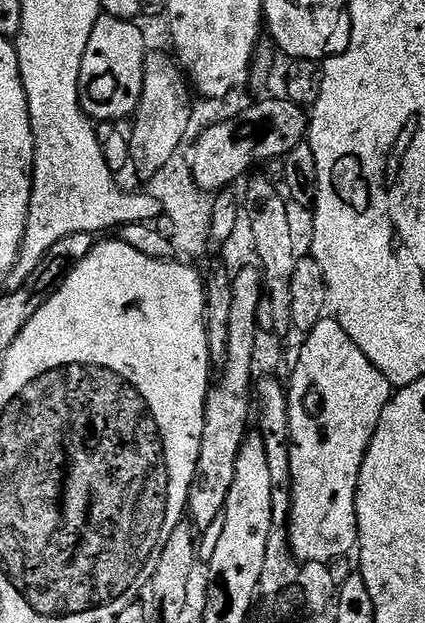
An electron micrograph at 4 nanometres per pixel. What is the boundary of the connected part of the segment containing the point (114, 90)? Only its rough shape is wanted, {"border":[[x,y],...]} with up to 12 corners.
{"border":[[100,16],[79,99],[96,123],[130,119],[149,45],[134,21]]}

